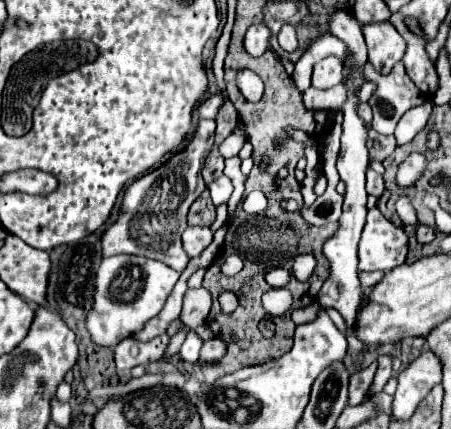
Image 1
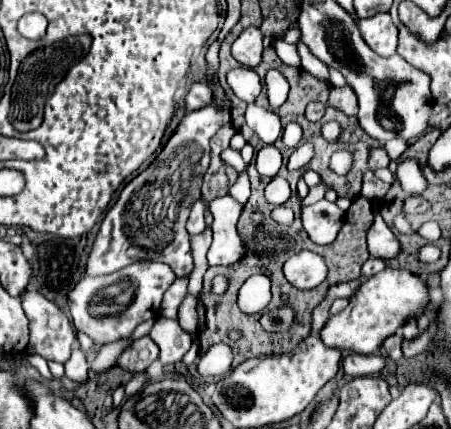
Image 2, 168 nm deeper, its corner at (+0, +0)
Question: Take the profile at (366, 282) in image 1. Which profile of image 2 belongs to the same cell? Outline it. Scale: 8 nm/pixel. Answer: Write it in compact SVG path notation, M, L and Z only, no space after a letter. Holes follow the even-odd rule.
M369 258L369 260L363 264L363 276L369 278L369 276L381 272L383 268L385 268L385 262L383 262L383 260L379 260L379 258Z

